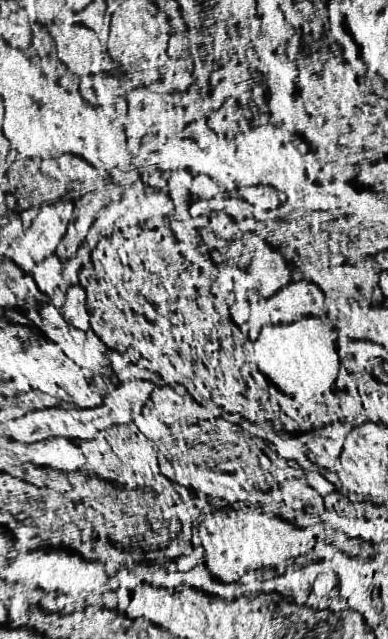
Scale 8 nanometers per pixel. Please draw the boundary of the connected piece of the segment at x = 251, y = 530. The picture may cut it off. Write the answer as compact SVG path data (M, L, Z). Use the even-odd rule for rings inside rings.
M214 511L202 515L198 523L198 537L204 551L204 569L208 577L220 583L238 581L244 573L278 567L294 557L294 531L280 517L270 517L264 513Z

